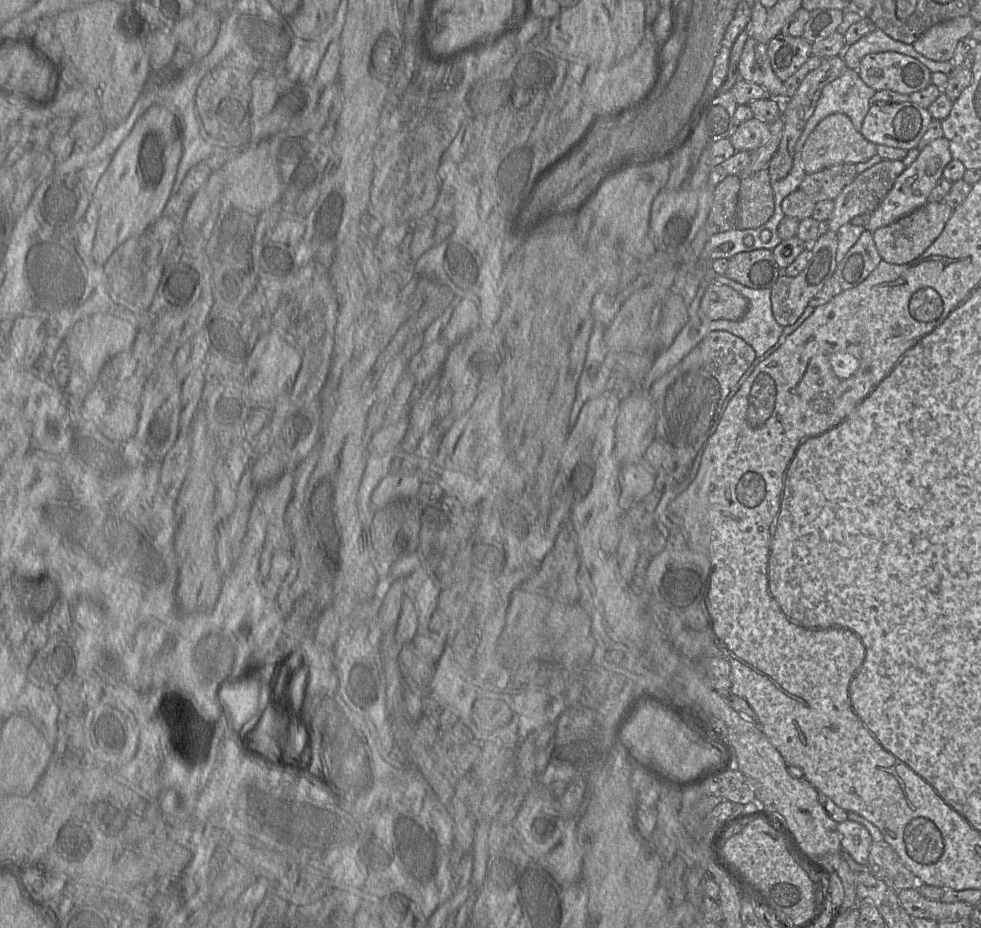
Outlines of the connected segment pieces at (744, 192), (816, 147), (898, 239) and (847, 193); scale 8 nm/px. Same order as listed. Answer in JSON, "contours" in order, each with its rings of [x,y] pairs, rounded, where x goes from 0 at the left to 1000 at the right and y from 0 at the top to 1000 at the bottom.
{"contours":[[[[782,182],[754,193],[749,245],[770,247],[779,242],[790,226],[790,212]]],[[[850,122],[836,130],[820,154],[817,170],[823,188],[860,177],[882,175],[894,166],[893,155],[874,141],[864,125]]],[[[945,218],[928,231],[889,250],[894,269],[902,282],[924,284],[936,278],[960,251],[971,226],[961,218]]],[[[900,171],[877,186],[850,216],[844,248],[853,251],[869,235],[891,228],[922,182],[917,172]]]]}

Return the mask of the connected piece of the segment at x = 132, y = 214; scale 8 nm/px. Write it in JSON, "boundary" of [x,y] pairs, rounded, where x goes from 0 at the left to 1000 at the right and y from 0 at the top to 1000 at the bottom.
{"boundary":[[[162,112],[152,115],[138,131],[133,144],[115,167],[113,175],[103,190],[93,213],[100,227],[100,241],[95,262],[94,275],[100,286],[106,286],[114,273],[133,254],[150,249],[150,246],[166,233],[172,216],[180,182],[187,166],[187,127],[175,112]]]}

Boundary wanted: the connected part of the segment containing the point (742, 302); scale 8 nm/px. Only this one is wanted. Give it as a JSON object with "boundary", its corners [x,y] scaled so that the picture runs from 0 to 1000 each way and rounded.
{"boundary":[[[725,305],[715,322],[714,334],[725,345],[753,345],[762,334],[762,323],[743,308]]]}

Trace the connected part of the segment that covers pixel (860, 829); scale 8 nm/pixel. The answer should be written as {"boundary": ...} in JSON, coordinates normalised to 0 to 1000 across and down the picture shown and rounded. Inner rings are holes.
{"boundary":[[[863,883],[854,887],[858,916],[872,929],[883,933],[890,904],[886,895],[877,887]]]}

